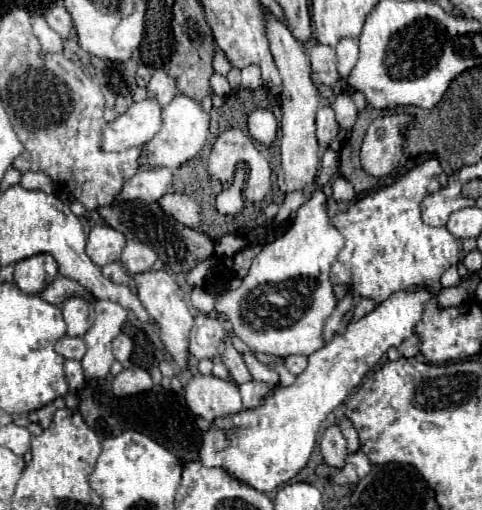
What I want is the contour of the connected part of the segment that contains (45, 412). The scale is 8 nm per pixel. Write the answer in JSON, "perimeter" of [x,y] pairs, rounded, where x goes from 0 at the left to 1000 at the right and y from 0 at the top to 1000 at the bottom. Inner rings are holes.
{"perimeter":[[[120,780],[120,784],[112,784],[108,792],[100,792],[100,796],[83,800],[83,804],[62,808],[62,812],[58,812],[58,820],[62,820],[62,827],[75,827],[75,831],[83,831],[87,839],[100,839],[100,835],[104,835],[104,827],[108,827],[112,808],[116,808],[120,800],[129,800],[129,796],[133,796],[133,784],[129,784],[129,780]]]}

